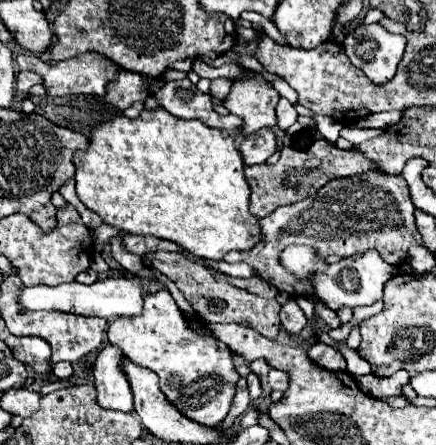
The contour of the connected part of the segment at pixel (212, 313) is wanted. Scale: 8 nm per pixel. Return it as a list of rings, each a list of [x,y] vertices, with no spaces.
[[[156,251],[150,255],[144,255],[144,265],[164,273],[170,281],[174,281],[184,297],[192,303],[194,311],[210,321],[210,323],[238,323],[244,324],[257,330],[260,335],[266,335],[270,339],[278,337],[278,329],[280,329],[280,303],[276,299],[262,299],[258,295],[252,295],[244,289],[232,287],[228,283],[220,283],[214,279],[212,271],[206,269],[204,265],[198,265],[190,259],[186,259],[182,253],[168,253],[168,251]]]

